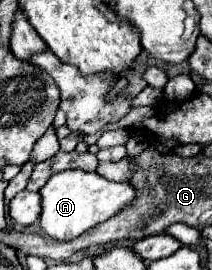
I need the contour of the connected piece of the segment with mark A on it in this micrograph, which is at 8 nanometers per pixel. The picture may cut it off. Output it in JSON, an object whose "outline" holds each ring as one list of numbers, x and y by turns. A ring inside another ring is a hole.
{"outline":[[65,170,53,174,47,180,47,184,39,190,39,194,43,200,39,224,43,232,55,240,73,240,83,232,87,232,89,228,97,226,99,222,105,222,117,212,129,208,129,204,133,204,135,200,135,188,131,188,129,182,115,184,95,172,83,170]]}

